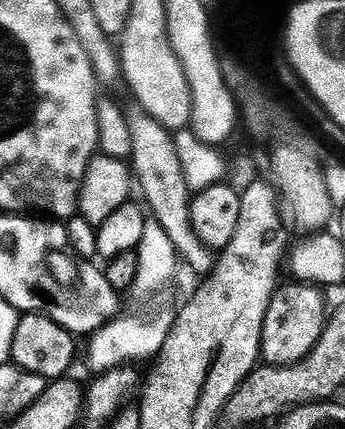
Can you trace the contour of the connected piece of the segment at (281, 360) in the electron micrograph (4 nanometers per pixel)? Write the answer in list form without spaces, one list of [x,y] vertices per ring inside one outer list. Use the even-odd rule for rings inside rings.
[[[292,283],[278,288],[267,307],[261,336],[261,356],[266,366],[297,365],[311,355],[326,327],[327,309],[318,286]]]

